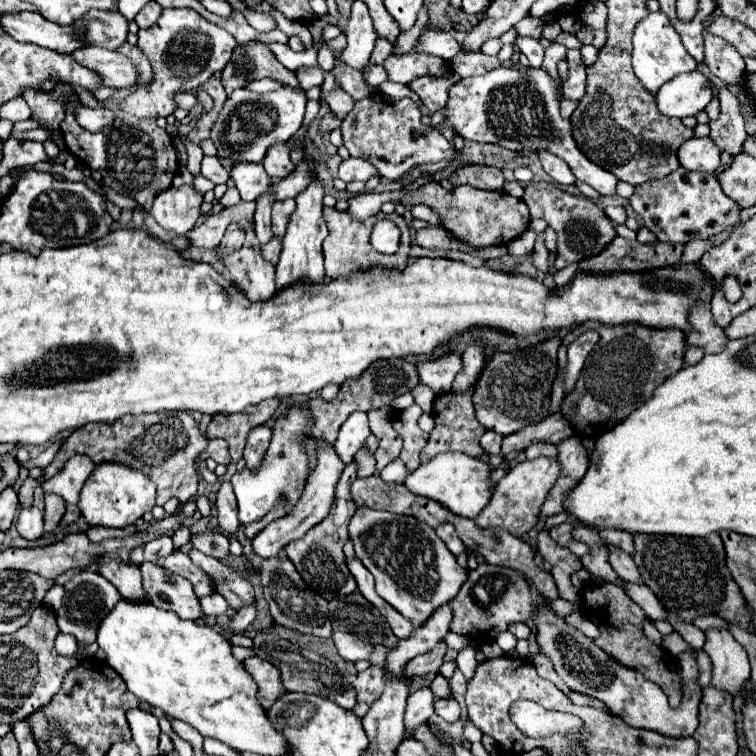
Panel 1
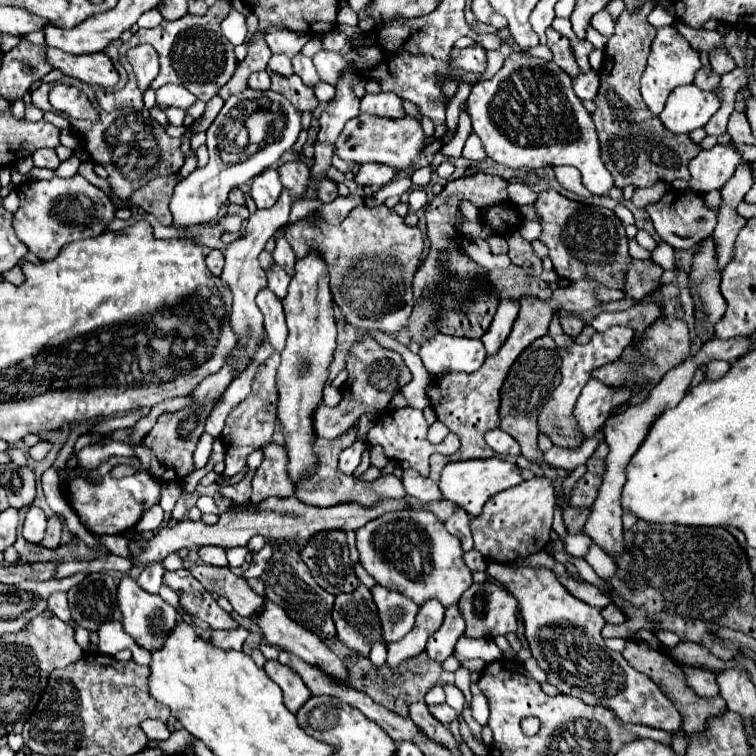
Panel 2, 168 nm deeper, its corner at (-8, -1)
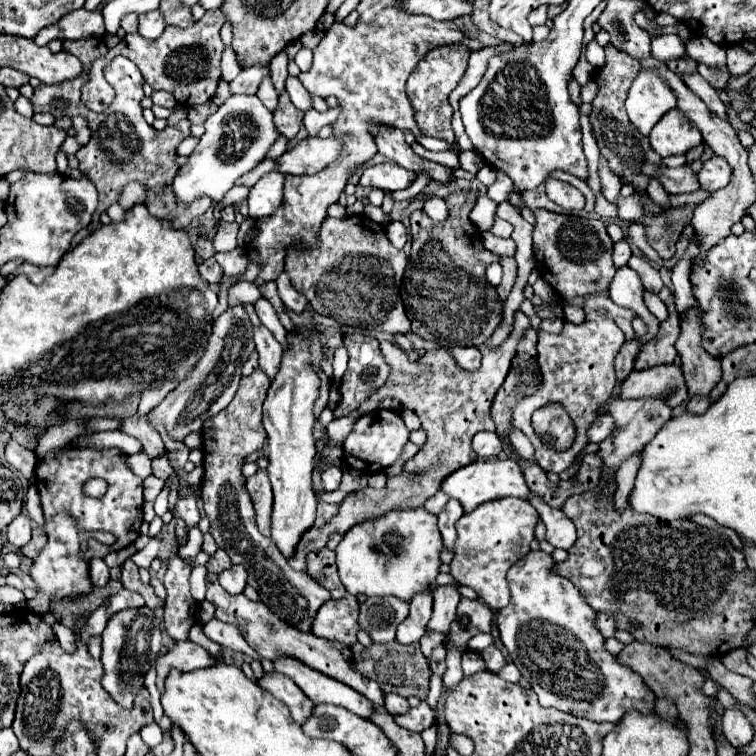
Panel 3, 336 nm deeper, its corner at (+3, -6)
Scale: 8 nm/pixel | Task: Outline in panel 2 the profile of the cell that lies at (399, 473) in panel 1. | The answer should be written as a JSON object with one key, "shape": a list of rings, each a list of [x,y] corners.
{"shape":[[[411,468],[403,470],[403,488],[407,490],[409,496],[419,498],[423,504],[441,498],[439,488],[437,488],[437,482],[419,476],[419,474],[417,474],[415,470],[411,470]]]}

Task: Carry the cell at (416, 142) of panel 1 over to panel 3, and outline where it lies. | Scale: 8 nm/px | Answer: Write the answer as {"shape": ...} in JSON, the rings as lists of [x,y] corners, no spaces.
{"shape":[[[306,137],[296,147],[284,151],[284,155],[276,159],[274,171],[282,175],[318,173],[338,157],[340,149],[342,149],[342,143],[334,137],[328,137],[328,139]]]}

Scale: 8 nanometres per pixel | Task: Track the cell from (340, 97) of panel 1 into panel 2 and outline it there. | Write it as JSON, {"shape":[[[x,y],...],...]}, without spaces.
{"shape":[[[319,82],[313,88],[313,92],[315,92],[315,96],[317,96],[319,102],[329,102],[335,96],[335,88],[331,84],[327,84],[327,82]]]}

